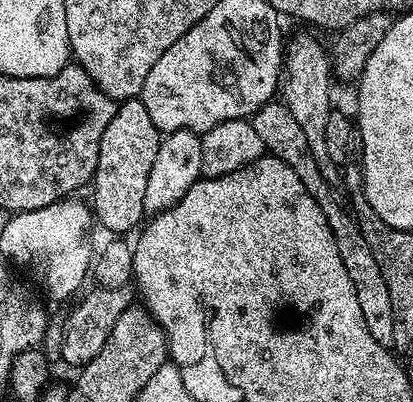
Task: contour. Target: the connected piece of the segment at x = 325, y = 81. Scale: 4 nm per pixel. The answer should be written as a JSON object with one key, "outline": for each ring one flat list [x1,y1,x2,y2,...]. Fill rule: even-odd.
{"outline":[[300,35,293,43,289,42,286,47,286,74,282,79,282,101,294,113,302,133,306,133,306,142,310,145,310,153,314,155,314,161,322,173,322,177,330,185,336,185,341,182,341,168,334,161,330,161,330,153,326,153,326,121,334,109,332,103,332,83,334,84,334,75,330,70,330,55,318,40,312,35]]}

